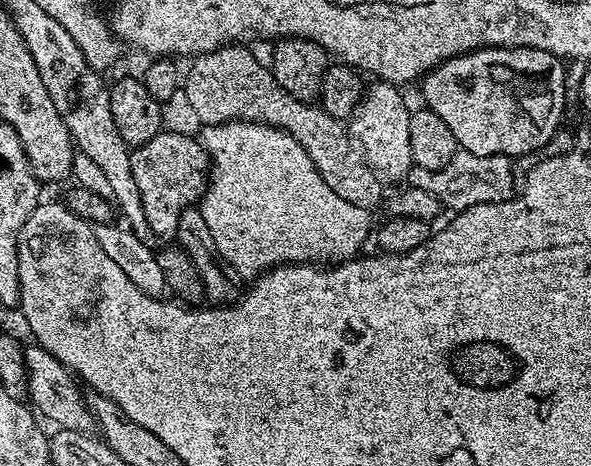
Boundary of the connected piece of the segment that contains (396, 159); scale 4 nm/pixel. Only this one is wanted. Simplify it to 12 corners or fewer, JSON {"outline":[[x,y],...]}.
{"outline":[[394,82],[366,87],[349,133],[380,179],[413,165],[412,107]]}

